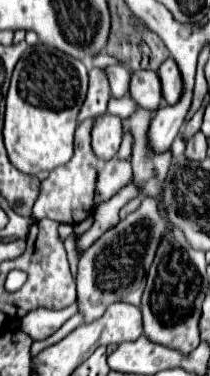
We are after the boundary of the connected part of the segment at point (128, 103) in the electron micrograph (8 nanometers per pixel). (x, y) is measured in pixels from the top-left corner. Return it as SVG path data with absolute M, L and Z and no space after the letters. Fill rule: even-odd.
M125 96L125 98L111 98L109 100L109 108L107 112L109 114L117 114L121 116L123 120L127 120L129 116L133 116L133 112L137 112L137 104L133 104L133 98L131 96Z

